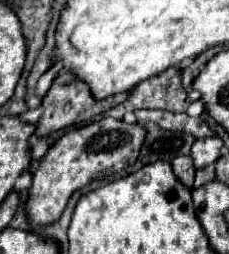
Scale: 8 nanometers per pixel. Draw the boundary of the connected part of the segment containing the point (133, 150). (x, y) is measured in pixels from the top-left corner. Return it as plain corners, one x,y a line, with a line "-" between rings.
102,117
100,121
94,121
86,127
72,129
64,133
44,155
40,167
32,175
32,189
26,203
28,221
32,225
50,225
66,209
72,193
82,189
86,183
90,183
92,175
104,169
114,167
116,163
132,165
138,159
140,147
146,137
146,127
138,123
124,123
112,117

